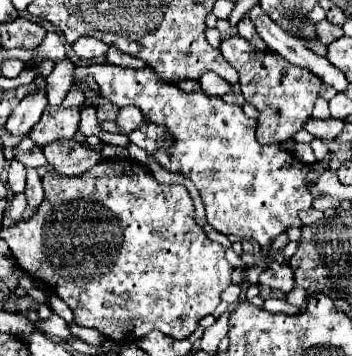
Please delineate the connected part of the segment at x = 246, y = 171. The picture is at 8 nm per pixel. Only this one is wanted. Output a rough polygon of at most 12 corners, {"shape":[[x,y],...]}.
{"shape":[[78,66],[117,108],[167,128],[153,152],[187,176],[207,224],[269,242],[313,208],[305,164],[255,140],[241,106],[149,66]]}

